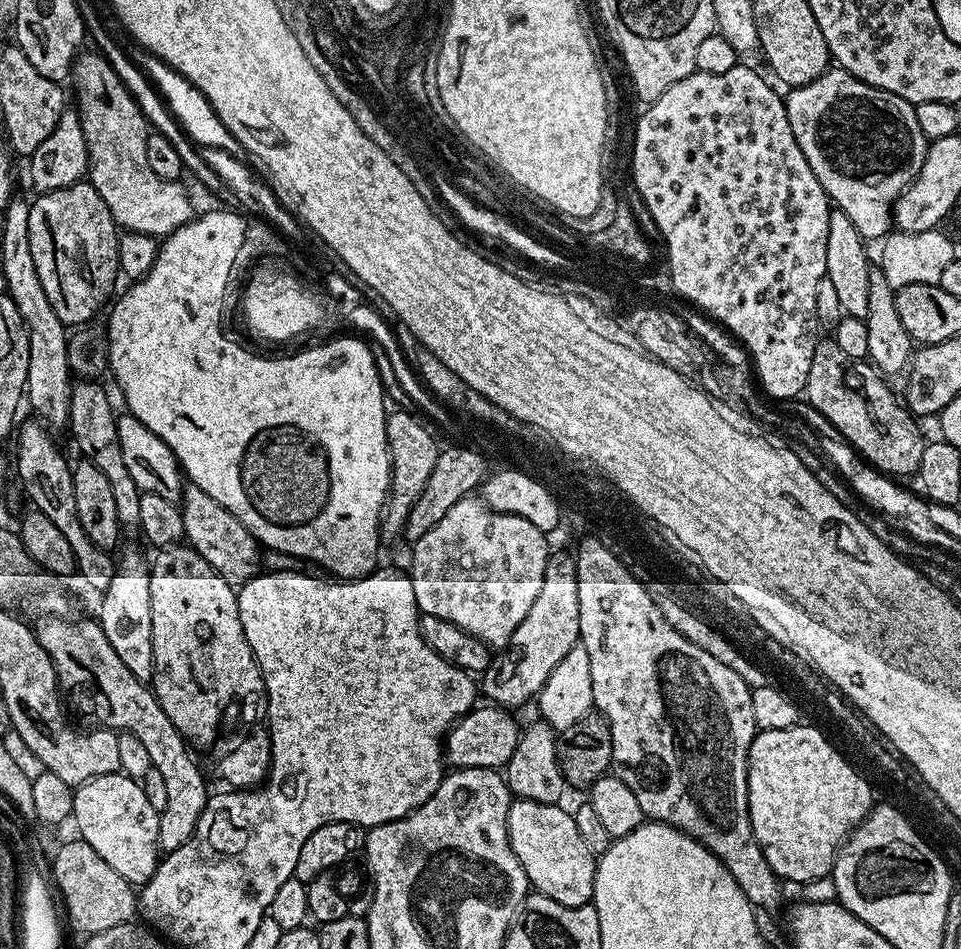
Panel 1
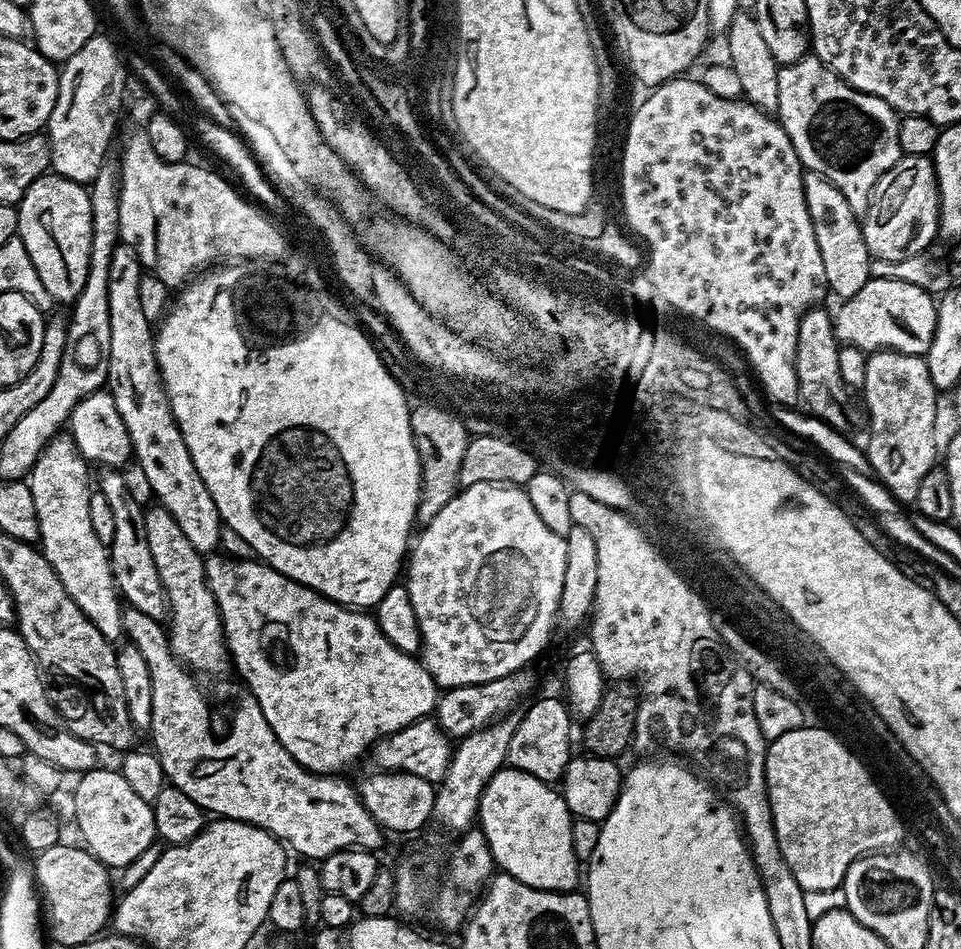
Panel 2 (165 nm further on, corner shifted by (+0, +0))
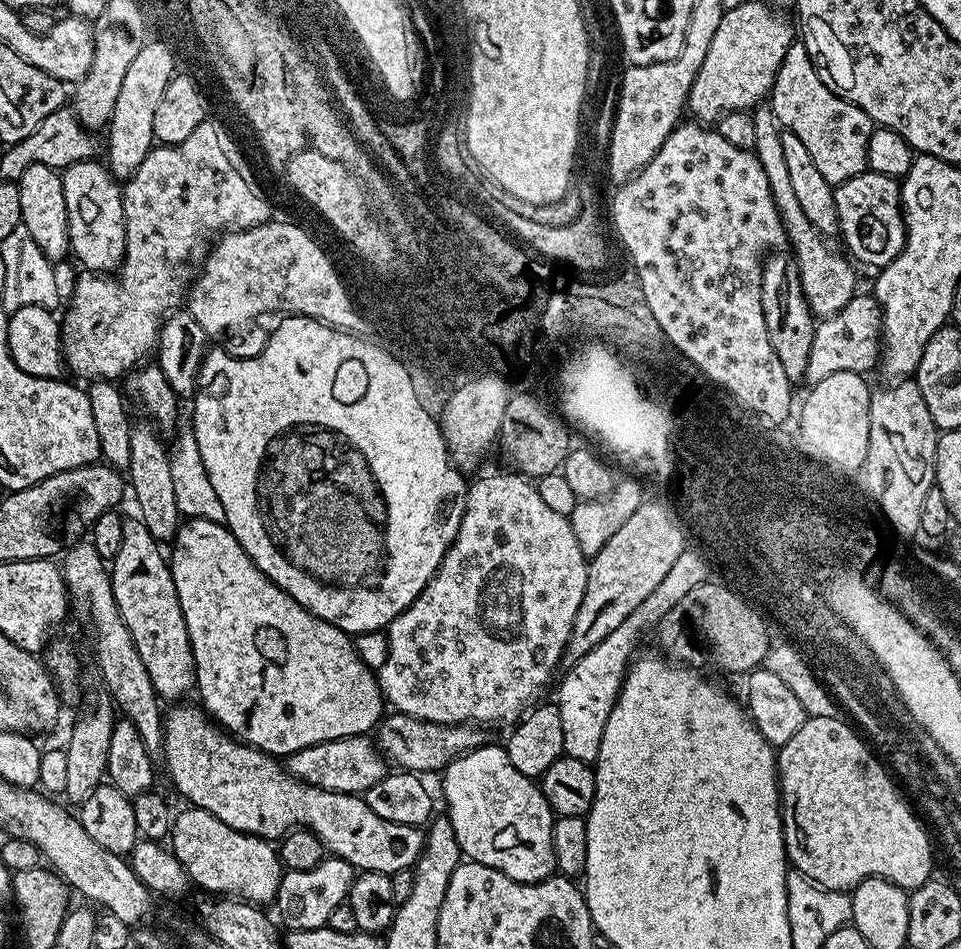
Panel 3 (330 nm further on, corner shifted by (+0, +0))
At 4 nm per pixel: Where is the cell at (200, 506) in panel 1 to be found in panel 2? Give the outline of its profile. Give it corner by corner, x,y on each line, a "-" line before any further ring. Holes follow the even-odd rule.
123,242
117,244
114,258
110,258
110,362
106,391
114,398
114,406
122,422
126,422
135,463
140,464
146,478
150,478
152,495
158,501
159,507
170,510
174,522
178,522
178,527
182,529
182,534
186,534
194,550
201,554
212,554
220,548
222,521
218,514
218,506
214,506
214,498
210,498
210,490
206,490
206,482
202,482
194,466
194,458
190,458
190,450
182,438
182,430
178,430
178,422
174,418
160,377
160,367
156,361
154,324
146,318
138,295
141,275
142,265
132,247

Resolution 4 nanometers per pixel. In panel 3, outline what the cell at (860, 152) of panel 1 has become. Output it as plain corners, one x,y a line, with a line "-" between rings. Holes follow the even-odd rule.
794,42
786,50
770,93
770,107
781,129
798,134
826,182
835,186
868,168
868,143
874,127
871,118
858,106
835,96
818,78
804,43

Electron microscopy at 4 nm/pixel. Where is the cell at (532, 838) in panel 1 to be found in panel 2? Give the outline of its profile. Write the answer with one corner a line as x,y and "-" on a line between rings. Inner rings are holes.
511,766
497,770
480,799
478,828
484,833
495,867
538,890
570,892
579,880
581,883
582,864
576,859
571,838
573,821
563,795
553,785

